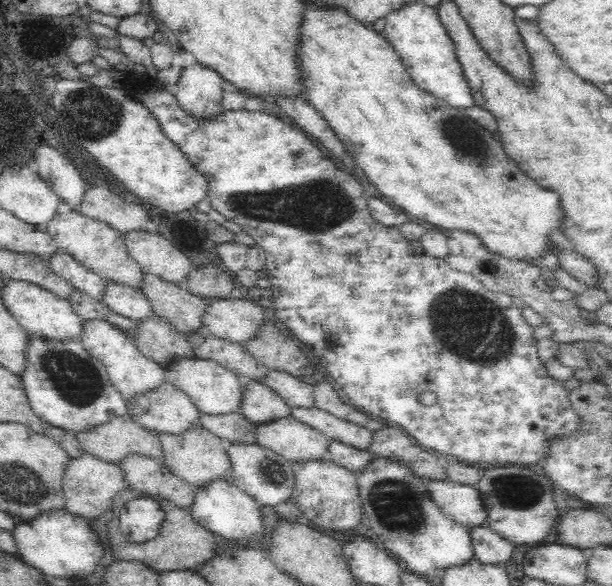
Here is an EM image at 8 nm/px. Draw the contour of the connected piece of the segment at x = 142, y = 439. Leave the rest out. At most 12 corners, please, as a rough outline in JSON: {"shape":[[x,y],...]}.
{"shape":[[130,415],[75,431],[85,453],[117,463],[137,453],[162,461],[156,432]]}

